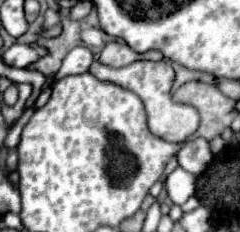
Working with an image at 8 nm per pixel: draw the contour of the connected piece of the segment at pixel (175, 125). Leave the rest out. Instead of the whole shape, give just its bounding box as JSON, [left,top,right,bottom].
[90,60,200,142]

